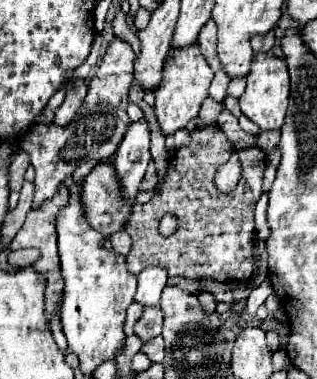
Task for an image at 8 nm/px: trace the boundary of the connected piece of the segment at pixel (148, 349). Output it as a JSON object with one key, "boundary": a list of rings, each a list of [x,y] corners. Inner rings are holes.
{"boundary":[[[154,337],[154,339],[150,339],[148,343],[144,343],[140,351],[142,351],[144,355],[148,355],[148,359],[150,359],[152,363],[160,363],[160,361],[164,359],[164,339],[162,339],[162,337]]]}

